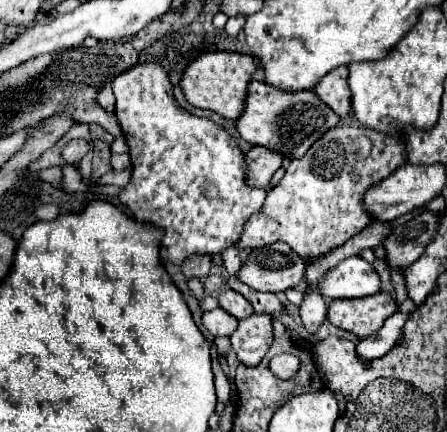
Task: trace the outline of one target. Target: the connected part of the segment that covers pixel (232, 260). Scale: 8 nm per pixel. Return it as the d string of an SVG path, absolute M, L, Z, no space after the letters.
M228 250L226 254L222 252L222 260L224 260L224 266L226 266L228 274L230 276L236 276L236 270L240 270L240 266L242 266L238 252L236 250Z

